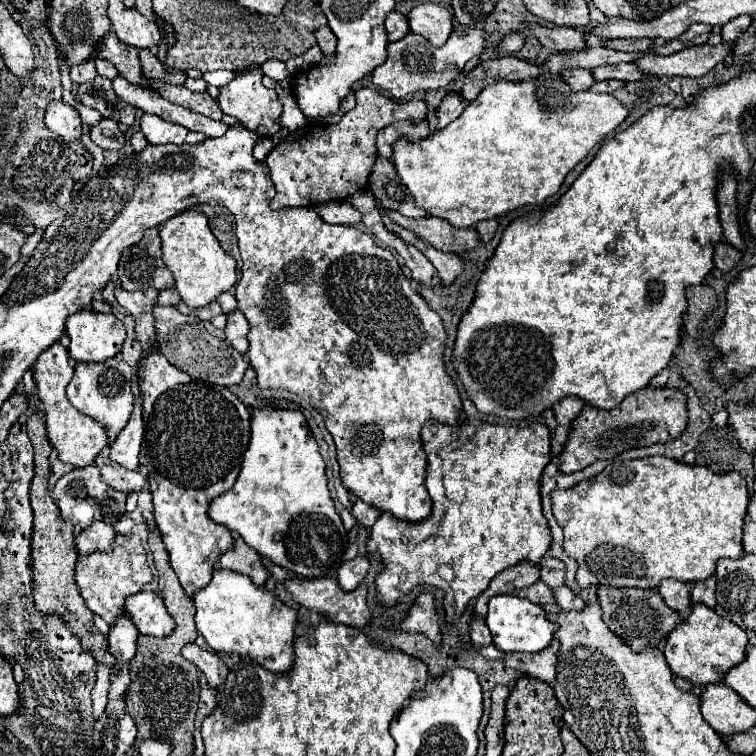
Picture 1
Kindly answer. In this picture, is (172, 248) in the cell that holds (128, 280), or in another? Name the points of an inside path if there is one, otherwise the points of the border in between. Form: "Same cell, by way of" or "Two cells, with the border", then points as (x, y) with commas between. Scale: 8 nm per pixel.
Two cells, with the border (160, 227), (159, 234), (162, 240), (162, 259), (163, 262), (167, 265), (167, 268), (170, 270), (170, 273), (173, 275), (174, 287)

